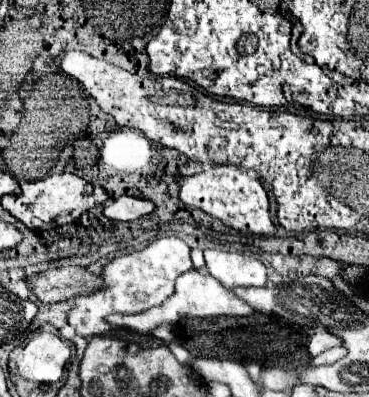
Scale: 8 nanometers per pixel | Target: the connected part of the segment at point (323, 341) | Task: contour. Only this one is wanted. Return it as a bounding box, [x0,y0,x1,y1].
[307,330,343,356]

